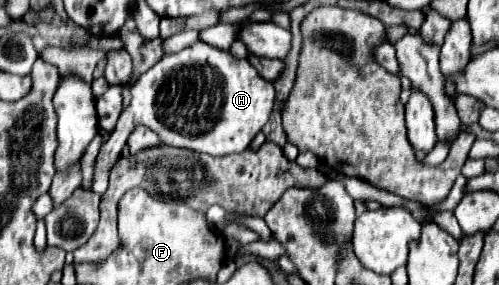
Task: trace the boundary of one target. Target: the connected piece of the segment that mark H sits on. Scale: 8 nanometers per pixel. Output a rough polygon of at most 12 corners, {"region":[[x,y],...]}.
{"region":[[196,41],[136,81],[96,159],[106,193],[136,125],[222,157],[268,123],[272,81]]}

